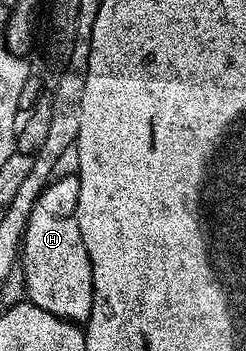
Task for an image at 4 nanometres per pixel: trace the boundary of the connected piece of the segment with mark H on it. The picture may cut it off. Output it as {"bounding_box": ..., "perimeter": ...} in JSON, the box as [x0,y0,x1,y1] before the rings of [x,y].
{"bounding_box":[19,177,93,323],"perimeter":[[[53,177],[39,199],[31,207],[25,224],[25,234],[21,236],[19,248],[19,277],[23,282],[24,296],[35,307],[43,307],[74,323],[84,323],[91,315],[93,302],[93,272],[91,259],[87,259],[87,249],[83,247],[83,235],[79,235],[77,222],[77,200],[79,199],[79,179]]]}

